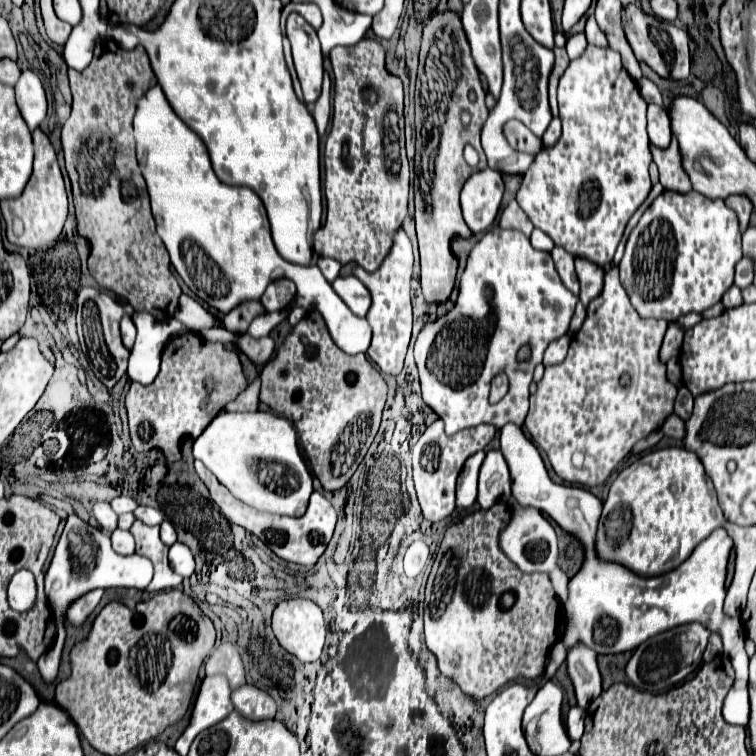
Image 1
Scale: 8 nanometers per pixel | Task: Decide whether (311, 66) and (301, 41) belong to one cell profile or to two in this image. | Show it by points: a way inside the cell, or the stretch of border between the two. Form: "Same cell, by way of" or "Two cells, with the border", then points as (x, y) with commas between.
Same cell, by way of (308, 59)

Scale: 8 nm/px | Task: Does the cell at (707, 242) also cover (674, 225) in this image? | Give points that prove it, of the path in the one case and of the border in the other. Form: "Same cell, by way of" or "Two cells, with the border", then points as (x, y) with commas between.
Same cell, by way of (691, 230)

